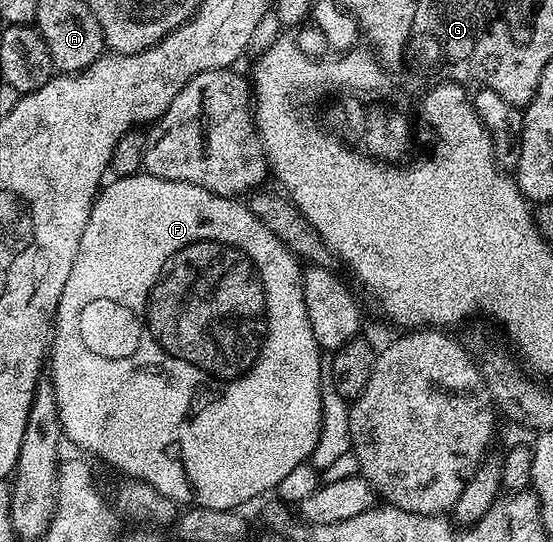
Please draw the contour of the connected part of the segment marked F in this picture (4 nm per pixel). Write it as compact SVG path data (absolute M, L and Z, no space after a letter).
M146 174L134 176L121 176L110 181L106 187L95 197L95 205L91 207L89 222L85 222L85 234L81 234L81 246L77 250L77 258L73 258L73 270L69 270L69 279L65 282L65 290L61 290L61 302L55 311L55 323L53 335L49 345L49 379L53 390L57 394L57 410L59 421L63 427L63 435L68 441L72 440L79 448L92 452L99 460L104 460L111 468L123 472L124 477L132 480L140 480L153 490L165 494L165 498L173 498L179 506L198 506L212 508L213 510L239 510L250 500L263 496L266 492L274 493L278 489L281 478L290 474L293 469L312 459L312 452L317 446L318 434L322 429L322 386L319 373L321 349L317 338L313 338L313 326L309 326L309 314L305 310L305 294L303 293L303 268L296 256L280 242L261 222L257 222L246 203L230 196L218 196L201 186L193 186L189 182L177 182L166 180Z

